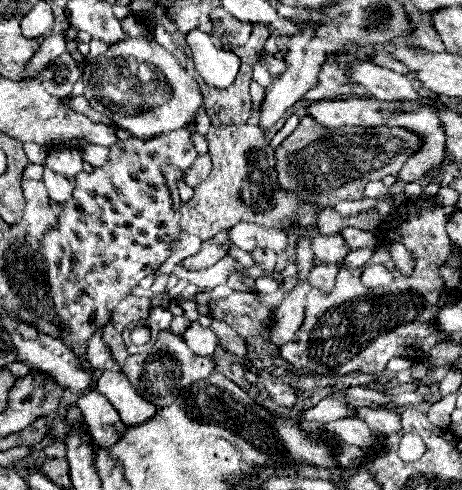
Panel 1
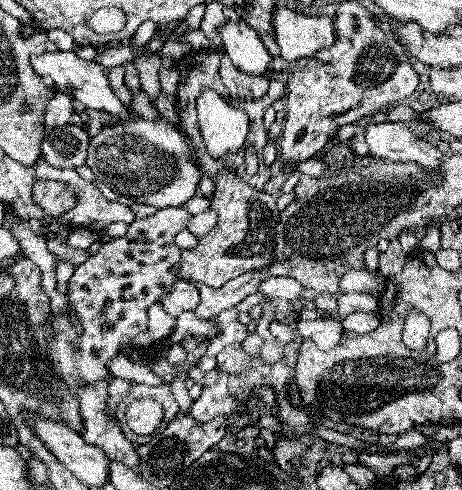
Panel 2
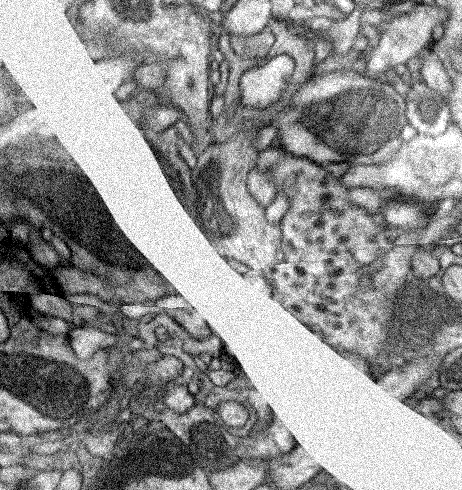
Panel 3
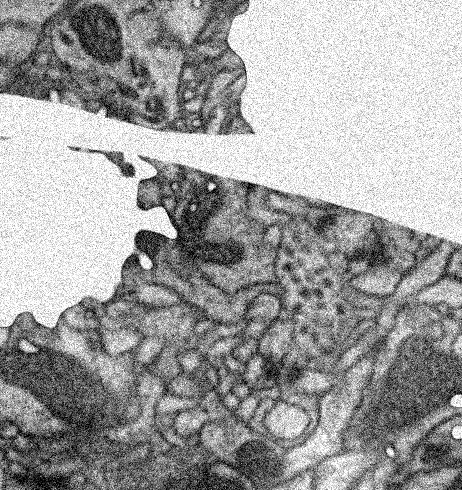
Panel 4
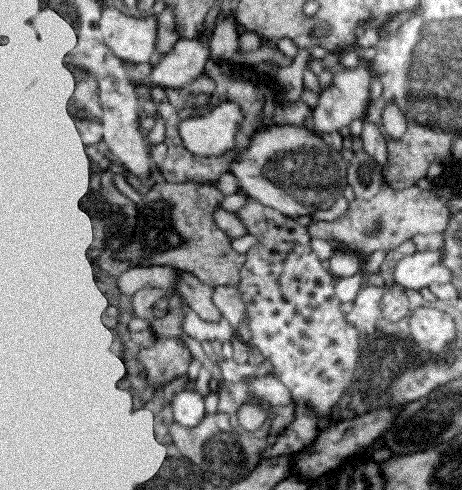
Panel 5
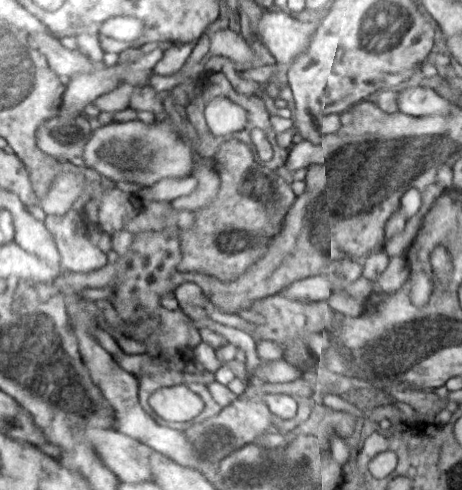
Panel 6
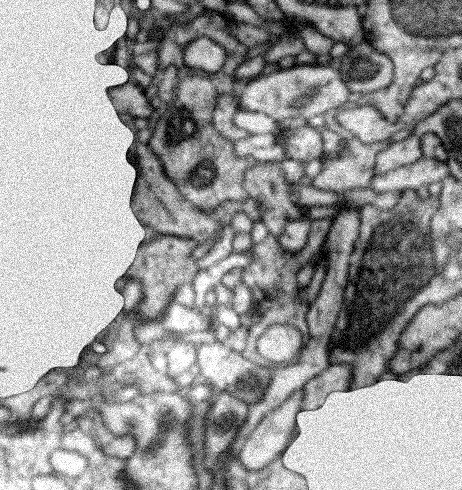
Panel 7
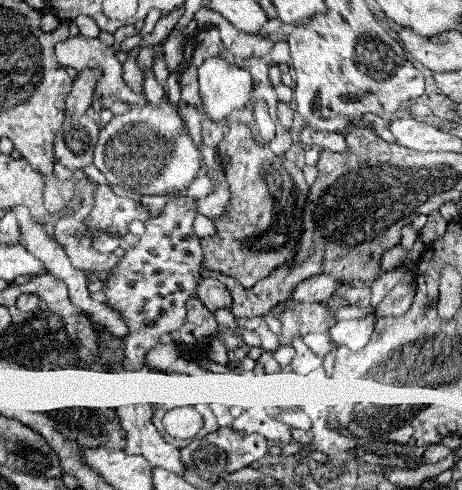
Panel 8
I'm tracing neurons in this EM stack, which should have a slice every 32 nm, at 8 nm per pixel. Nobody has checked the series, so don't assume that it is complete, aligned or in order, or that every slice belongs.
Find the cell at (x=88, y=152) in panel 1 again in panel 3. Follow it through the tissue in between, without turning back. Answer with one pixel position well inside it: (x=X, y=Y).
(x=361, y=197)

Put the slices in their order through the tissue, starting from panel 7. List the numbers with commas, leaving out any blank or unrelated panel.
7, 6, 4, 8, 2, 3, 5, 1

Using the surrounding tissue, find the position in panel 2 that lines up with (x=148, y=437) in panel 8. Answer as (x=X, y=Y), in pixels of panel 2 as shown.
(x=110, y=429)

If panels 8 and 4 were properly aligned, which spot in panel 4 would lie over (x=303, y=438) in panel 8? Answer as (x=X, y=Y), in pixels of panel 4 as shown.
(x=161, y=427)

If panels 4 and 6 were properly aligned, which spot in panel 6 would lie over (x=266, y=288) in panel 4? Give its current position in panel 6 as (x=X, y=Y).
(x=190, y=277)

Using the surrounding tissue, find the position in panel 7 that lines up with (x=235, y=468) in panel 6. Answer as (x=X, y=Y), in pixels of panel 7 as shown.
(x=235, y=414)

